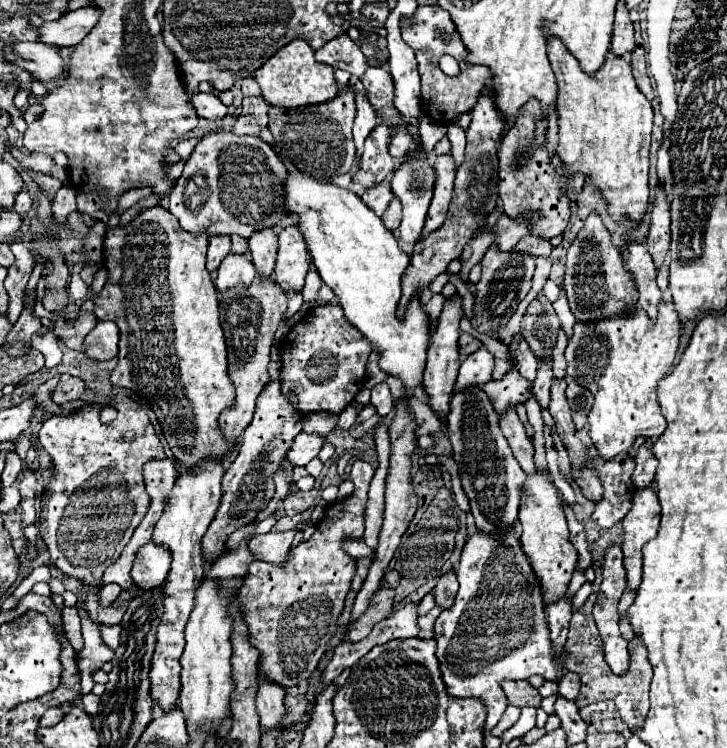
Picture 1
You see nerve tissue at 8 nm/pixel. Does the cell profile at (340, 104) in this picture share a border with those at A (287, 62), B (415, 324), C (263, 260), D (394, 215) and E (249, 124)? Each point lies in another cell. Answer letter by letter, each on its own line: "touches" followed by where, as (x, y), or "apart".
A: touches (306, 104)
B: touches (314, 177)
C: apart
D: apart
E: touches (268, 116)

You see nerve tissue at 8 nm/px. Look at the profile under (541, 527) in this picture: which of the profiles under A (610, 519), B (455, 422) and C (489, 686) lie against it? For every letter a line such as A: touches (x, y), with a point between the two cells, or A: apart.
A: apart
B: touches (520, 498)
C: touches (531, 564)

